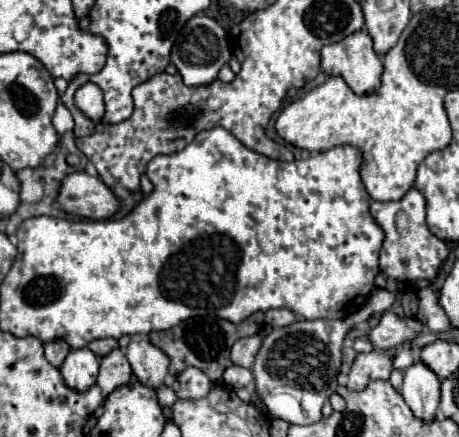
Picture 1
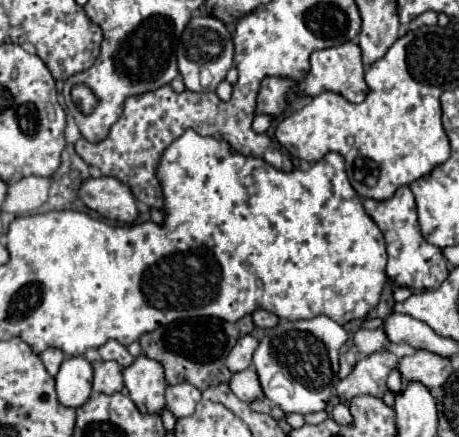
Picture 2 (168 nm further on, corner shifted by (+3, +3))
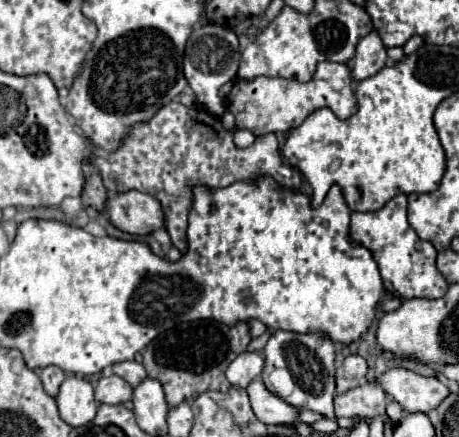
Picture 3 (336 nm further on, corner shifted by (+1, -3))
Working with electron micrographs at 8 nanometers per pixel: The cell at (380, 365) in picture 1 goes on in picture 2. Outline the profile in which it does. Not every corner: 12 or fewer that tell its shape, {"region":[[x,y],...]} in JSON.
{"region":[[394,354],[358,360],[336,384],[342,402],[370,394],[382,398],[386,378],[396,368]]}

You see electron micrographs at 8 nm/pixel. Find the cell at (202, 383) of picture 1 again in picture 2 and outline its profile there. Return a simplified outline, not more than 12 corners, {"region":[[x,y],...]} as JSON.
{"region":[[192,384],[166,388],[174,418],[190,416],[200,398]]}

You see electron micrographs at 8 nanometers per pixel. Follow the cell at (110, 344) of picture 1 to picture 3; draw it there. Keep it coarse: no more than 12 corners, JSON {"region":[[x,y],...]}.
{"region":[[136,360],[112,364],[112,372],[136,386],[146,370]]}

